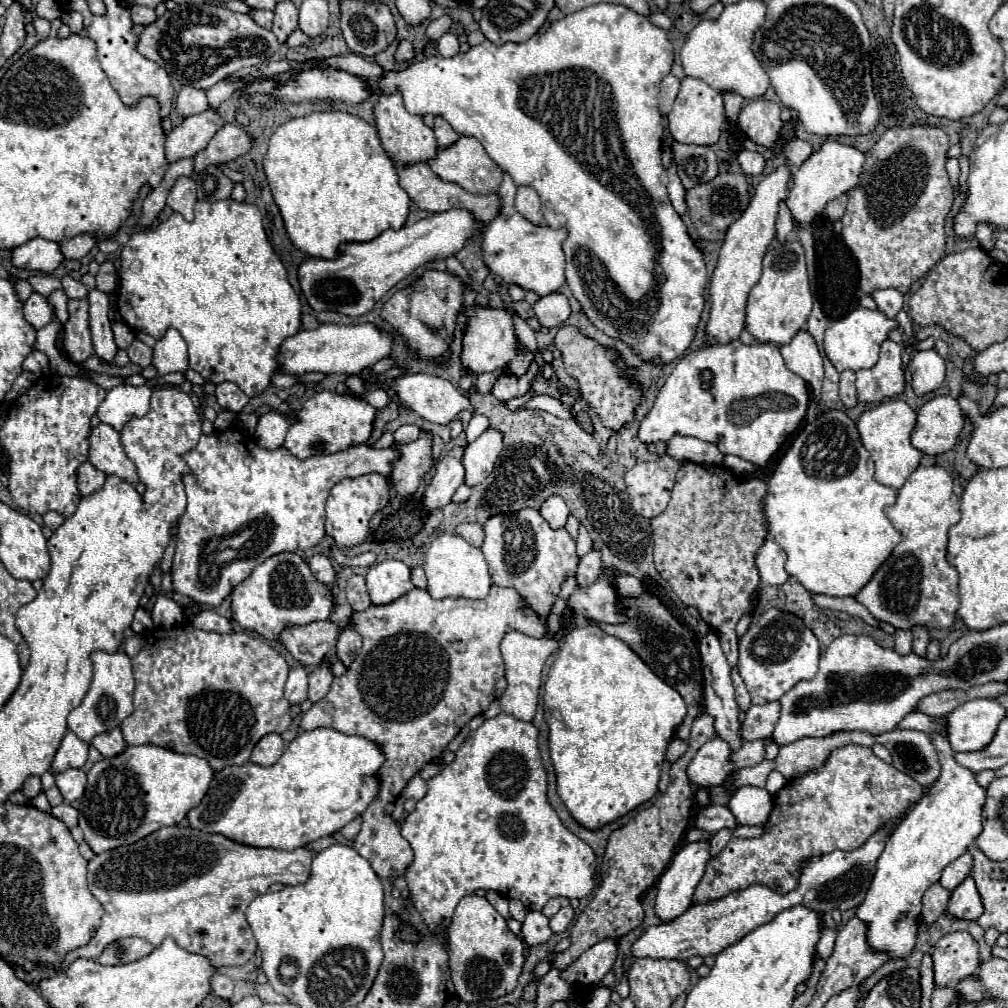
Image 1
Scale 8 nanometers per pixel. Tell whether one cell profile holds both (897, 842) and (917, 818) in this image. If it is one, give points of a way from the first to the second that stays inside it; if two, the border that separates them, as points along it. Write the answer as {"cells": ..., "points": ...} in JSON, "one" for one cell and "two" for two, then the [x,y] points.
{"cells":"one","points":[[904,830]]}

